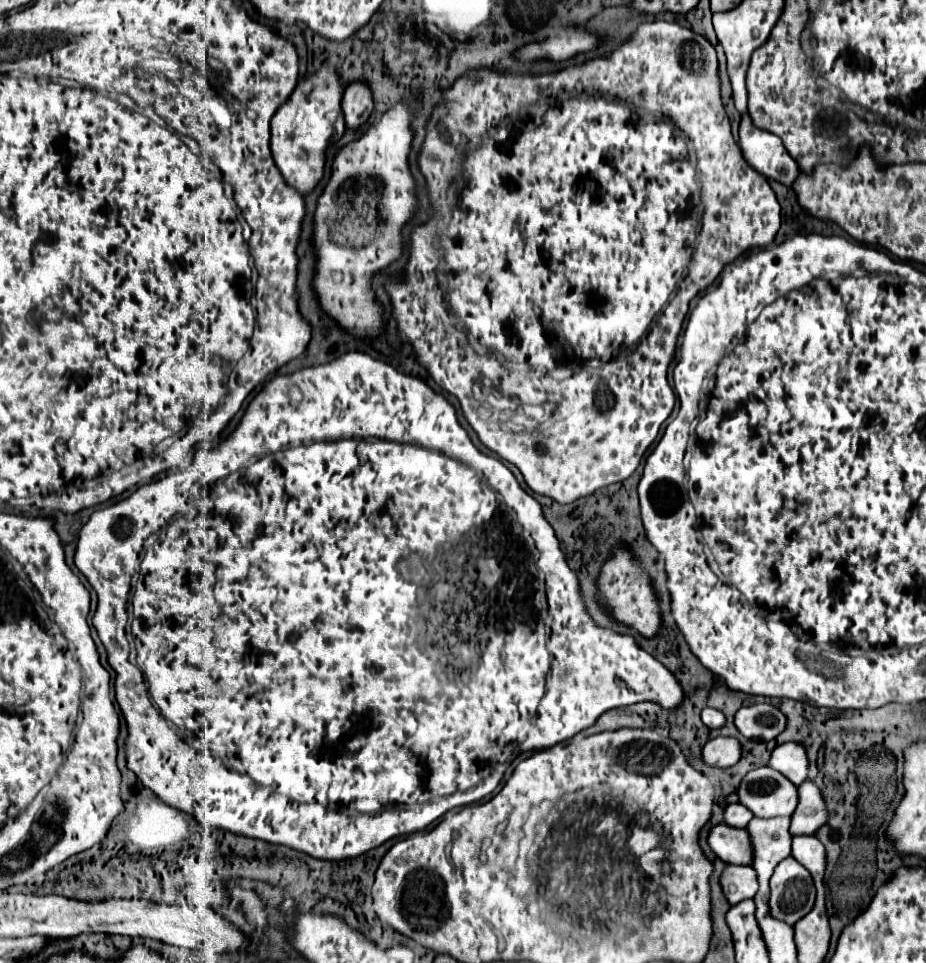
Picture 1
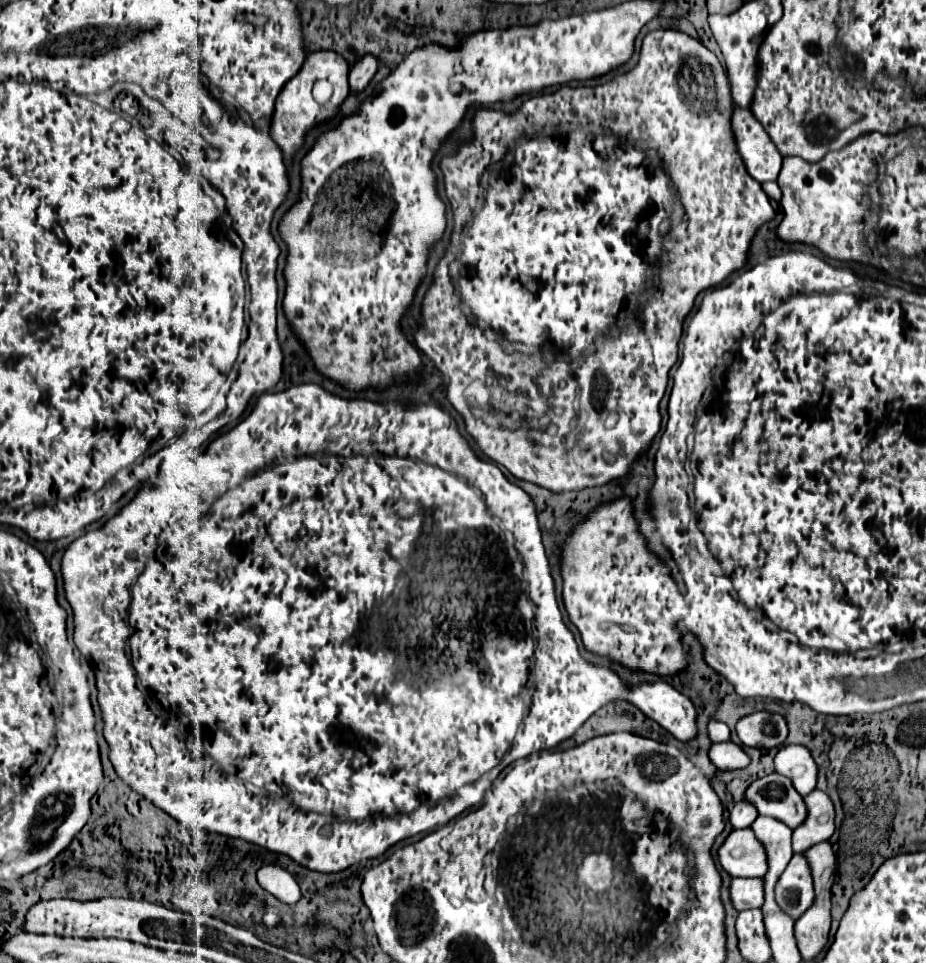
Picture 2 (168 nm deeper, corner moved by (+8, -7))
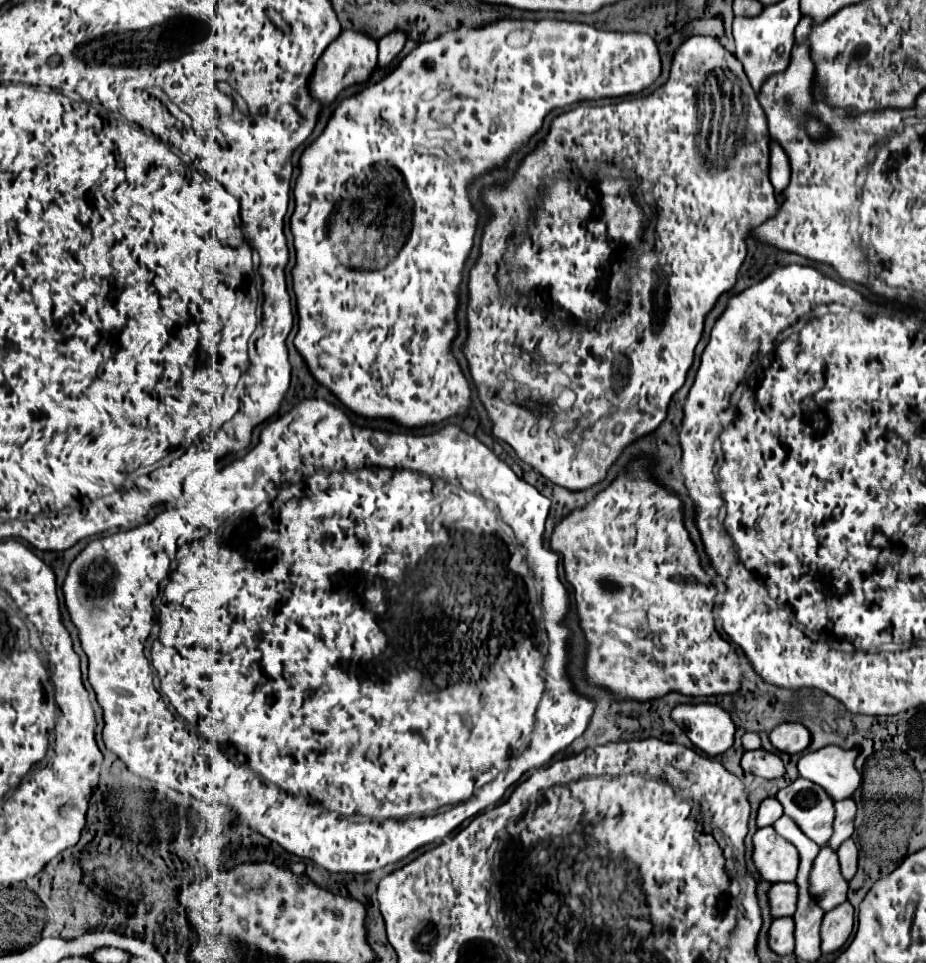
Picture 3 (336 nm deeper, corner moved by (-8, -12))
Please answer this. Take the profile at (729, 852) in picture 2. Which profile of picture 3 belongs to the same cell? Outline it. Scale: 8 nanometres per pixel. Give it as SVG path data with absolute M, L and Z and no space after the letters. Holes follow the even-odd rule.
M774 827L758 829L754 835L754 855L752 855L756 869L760 875L770 881L794 881L800 855L792 843L784 841Z

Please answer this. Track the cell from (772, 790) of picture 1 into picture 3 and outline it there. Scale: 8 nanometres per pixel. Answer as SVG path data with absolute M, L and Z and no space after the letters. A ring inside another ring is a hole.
M796 779L788 787L776 793L782 803L784 813L796 821L804 835L808 835L816 845L824 847L832 837L834 821L834 799L808 779Z

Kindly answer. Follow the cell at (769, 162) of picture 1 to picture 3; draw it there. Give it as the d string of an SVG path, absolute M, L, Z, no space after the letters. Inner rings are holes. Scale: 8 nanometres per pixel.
M776 141L770 143L770 181L774 185L774 189L780 193L782 189L788 187L790 181L790 165L788 165L788 157L786 153L780 149L780 145Z

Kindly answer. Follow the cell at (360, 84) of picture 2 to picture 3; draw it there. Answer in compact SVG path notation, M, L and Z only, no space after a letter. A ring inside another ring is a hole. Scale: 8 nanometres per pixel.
M392 31L388 33L386 37L382 37L378 41L378 49L380 49L380 55L378 55L378 65L380 67L388 67L392 63L392 59L402 51L406 43L406 33L404 31Z

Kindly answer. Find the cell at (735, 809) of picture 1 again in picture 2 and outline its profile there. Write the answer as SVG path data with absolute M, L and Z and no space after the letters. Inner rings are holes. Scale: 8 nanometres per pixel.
M742 800L742 802L736 802L736 806L732 808L730 812L730 824L732 828L748 828L754 820L756 820L756 808L752 808L750 802Z

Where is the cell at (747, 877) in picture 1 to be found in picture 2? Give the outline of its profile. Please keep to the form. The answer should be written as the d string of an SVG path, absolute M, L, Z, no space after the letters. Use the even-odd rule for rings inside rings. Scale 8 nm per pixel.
M732 878L730 900L738 912L748 908L760 908L764 902L762 878Z

